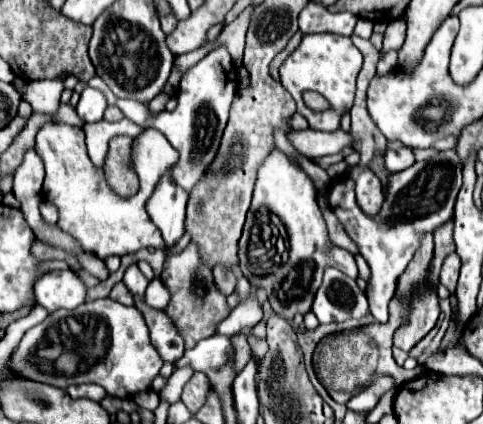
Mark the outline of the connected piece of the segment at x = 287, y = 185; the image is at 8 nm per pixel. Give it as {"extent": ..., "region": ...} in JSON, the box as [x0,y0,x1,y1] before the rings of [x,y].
{"extent":[239,150,357,318],"region":[[[273,150],[257,170],[251,208],[239,240],[241,272],[253,286],[261,286],[267,292],[267,300],[277,314],[293,318],[297,312],[305,314],[311,310],[319,278],[327,264],[339,268],[353,280],[357,278],[353,254],[333,246],[327,236],[313,180],[281,150]]]}

